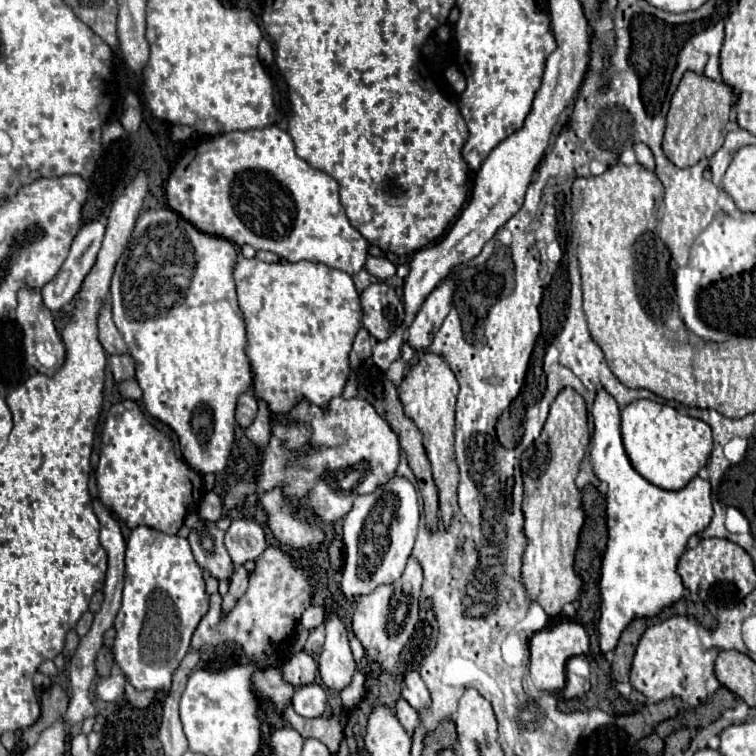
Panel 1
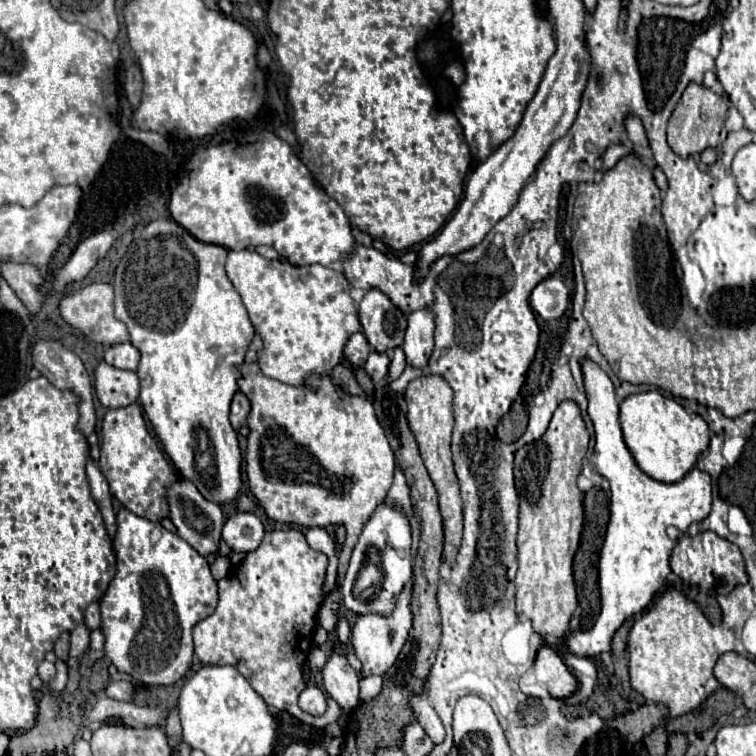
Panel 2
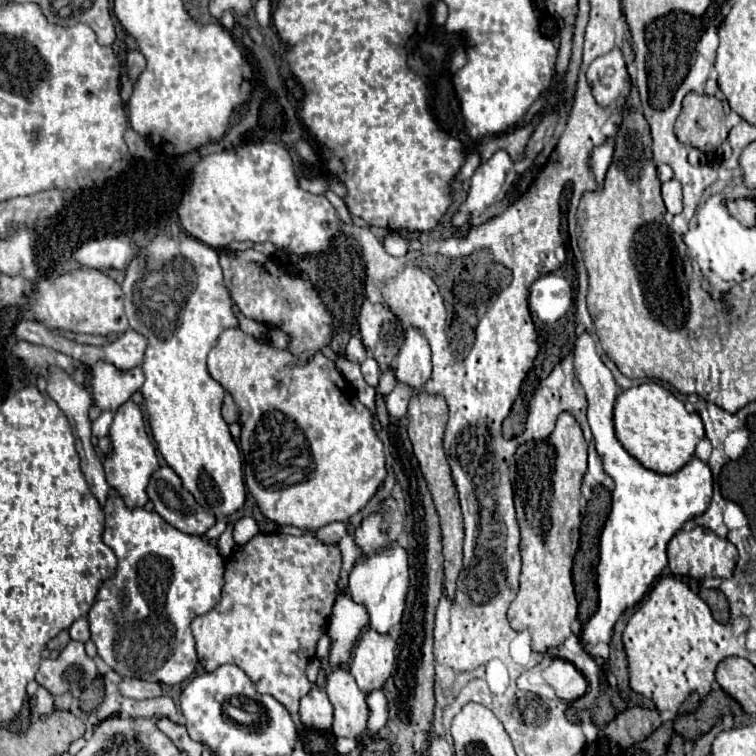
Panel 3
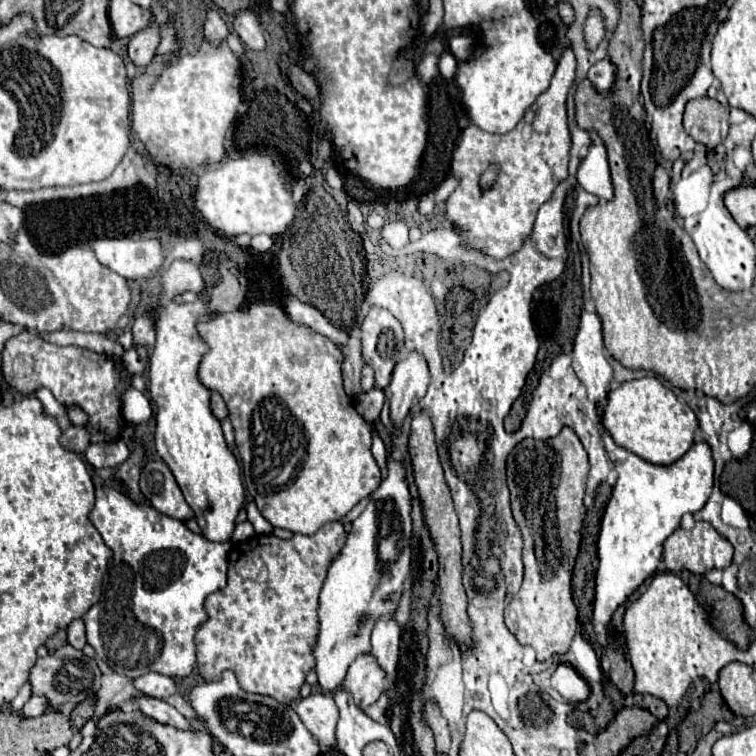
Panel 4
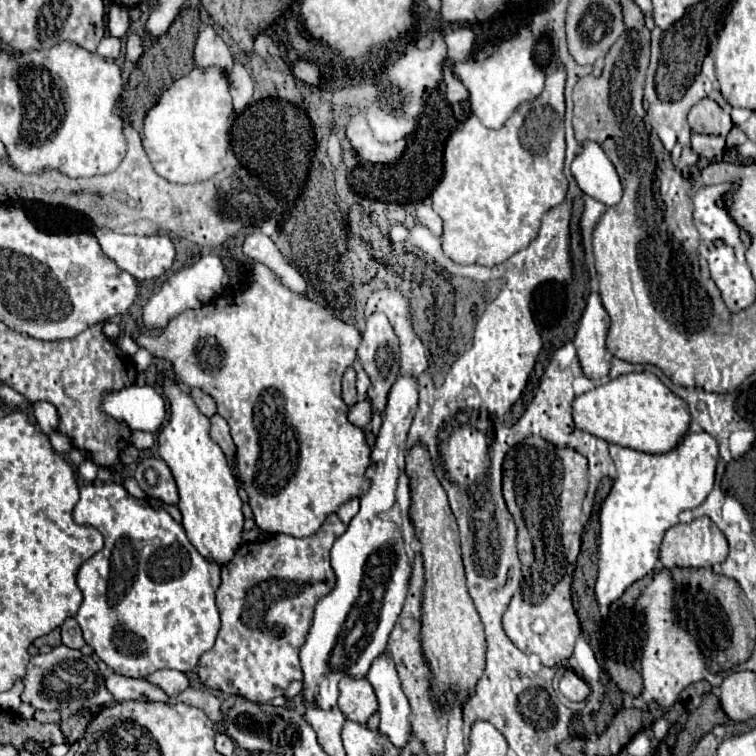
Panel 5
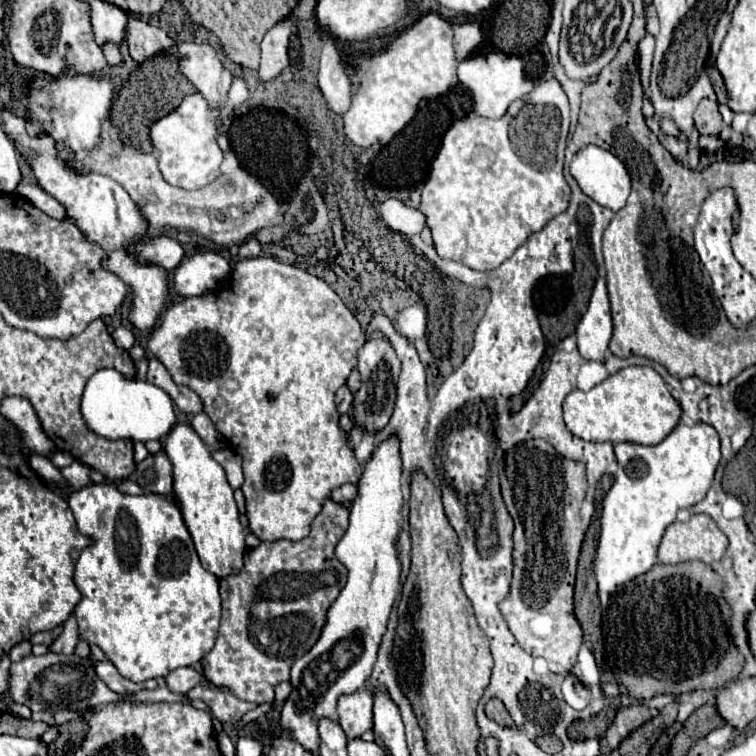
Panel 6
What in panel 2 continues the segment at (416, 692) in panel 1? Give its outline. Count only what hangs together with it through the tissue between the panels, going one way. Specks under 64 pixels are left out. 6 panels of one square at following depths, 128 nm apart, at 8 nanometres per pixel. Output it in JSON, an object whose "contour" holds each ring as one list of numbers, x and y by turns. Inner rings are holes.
{"contour":[[420,692,416,696,412,696,410,700,410,706,412,706,412,712,416,716,416,720,420,722,420,726,430,734,432,742,438,744,444,740,444,726,436,714,436,710,432,708,426,692]]}

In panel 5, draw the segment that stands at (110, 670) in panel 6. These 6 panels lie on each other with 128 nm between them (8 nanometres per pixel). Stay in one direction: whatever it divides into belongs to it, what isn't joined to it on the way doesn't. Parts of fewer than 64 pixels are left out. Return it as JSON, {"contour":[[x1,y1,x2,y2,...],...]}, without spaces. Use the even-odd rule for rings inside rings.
{"contour":[[112,674,106,678,106,686,110,690,110,694,118,700,148,700,148,702,164,702,164,704,172,704,172,700,154,684,146,682,146,680,134,680,134,678,126,678,120,674]]}

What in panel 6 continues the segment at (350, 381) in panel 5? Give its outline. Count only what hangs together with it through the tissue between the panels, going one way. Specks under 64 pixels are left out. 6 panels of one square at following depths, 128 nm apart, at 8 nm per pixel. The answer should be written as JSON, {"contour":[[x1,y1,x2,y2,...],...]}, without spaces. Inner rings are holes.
{"contour":[[344,384,344,386,336,392,336,406,338,406,340,414,346,414,346,412,352,408,352,400,354,400,354,394,352,394,350,388]]}

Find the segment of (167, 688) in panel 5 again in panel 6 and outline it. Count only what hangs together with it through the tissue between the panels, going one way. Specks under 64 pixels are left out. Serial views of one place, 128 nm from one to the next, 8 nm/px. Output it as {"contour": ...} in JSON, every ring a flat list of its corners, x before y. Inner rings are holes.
{"contour":[[176,668,168,676,164,676,166,686,174,694,186,694,188,690,192,690,200,682,200,678,202,676,194,668]]}

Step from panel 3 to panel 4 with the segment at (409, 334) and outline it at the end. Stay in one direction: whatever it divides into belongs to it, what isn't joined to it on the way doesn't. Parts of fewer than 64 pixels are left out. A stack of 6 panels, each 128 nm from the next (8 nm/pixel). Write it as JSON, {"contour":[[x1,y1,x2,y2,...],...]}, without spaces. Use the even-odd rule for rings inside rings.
{"contour":[[416,350,408,352,394,368,390,390,390,414,396,424,402,424,404,416,412,410,414,404,426,394,430,384,430,372,424,356]]}

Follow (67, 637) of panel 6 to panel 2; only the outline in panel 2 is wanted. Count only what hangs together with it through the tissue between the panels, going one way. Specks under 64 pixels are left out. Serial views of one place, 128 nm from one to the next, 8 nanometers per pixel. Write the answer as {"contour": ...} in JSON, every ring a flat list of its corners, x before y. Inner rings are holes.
{"contour":[[92,602,88,608,86,608,86,614,84,614,84,622,90,630,96,630,100,626,100,602]]}

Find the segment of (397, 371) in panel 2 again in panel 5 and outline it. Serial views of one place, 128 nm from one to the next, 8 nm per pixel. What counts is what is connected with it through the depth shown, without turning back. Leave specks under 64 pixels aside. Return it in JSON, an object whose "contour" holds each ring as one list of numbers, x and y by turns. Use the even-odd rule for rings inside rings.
{"contour":[[358,402,349,409,348,420,354,422,356,426,360,426,360,428,364,428,370,422,370,418,372,418,370,402]]}

